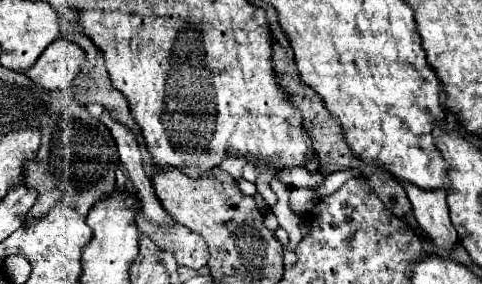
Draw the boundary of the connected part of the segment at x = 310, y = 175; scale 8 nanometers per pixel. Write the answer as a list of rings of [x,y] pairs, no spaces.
[[[295,167],[295,169],[283,169],[277,173],[279,181],[287,183],[289,187],[319,187],[323,181],[323,175],[319,171],[307,171],[307,167]]]

